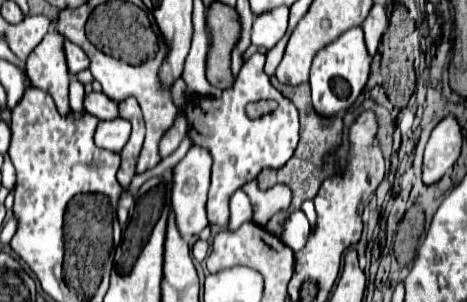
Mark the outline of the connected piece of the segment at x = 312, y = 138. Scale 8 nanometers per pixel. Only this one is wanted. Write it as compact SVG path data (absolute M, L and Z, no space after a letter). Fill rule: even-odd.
M273 76L271 78L273 86L283 94L287 96L299 110L299 120L301 120L301 140L299 140L299 146L295 150L295 154L291 156L291 160L279 169L264 169L258 176L258 185L261 189L268 189L275 184L287 184L293 192L293 200L291 200L291 206L287 210L279 210L275 216L273 216L266 225L266 230L275 236L281 234L281 224L283 220L293 212L293 210L299 210L301 208L301 202L303 200L313 200L317 196L317 190L321 186L321 182L331 176L333 172L337 172L333 160L329 158L329 164L325 166L325 154L331 152L333 148L339 146L341 142L341 130L343 130L343 118L337 114L337 116L329 116L329 118L323 118L321 114L317 114L313 110L313 104L311 104L311 90L309 90L309 84L301 84L301 86L285 86L281 82L277 82L277 78Z

